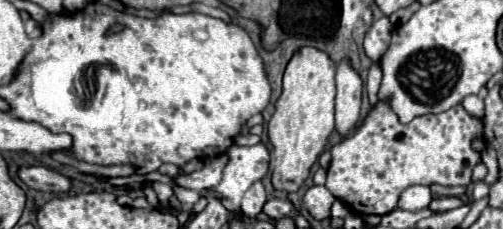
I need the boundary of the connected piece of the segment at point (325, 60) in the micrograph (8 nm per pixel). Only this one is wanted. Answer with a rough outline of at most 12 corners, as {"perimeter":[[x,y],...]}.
{"perimeter":[[295,51],[269,121],[271,181],[297,191],[335,127],[335,61]]}

